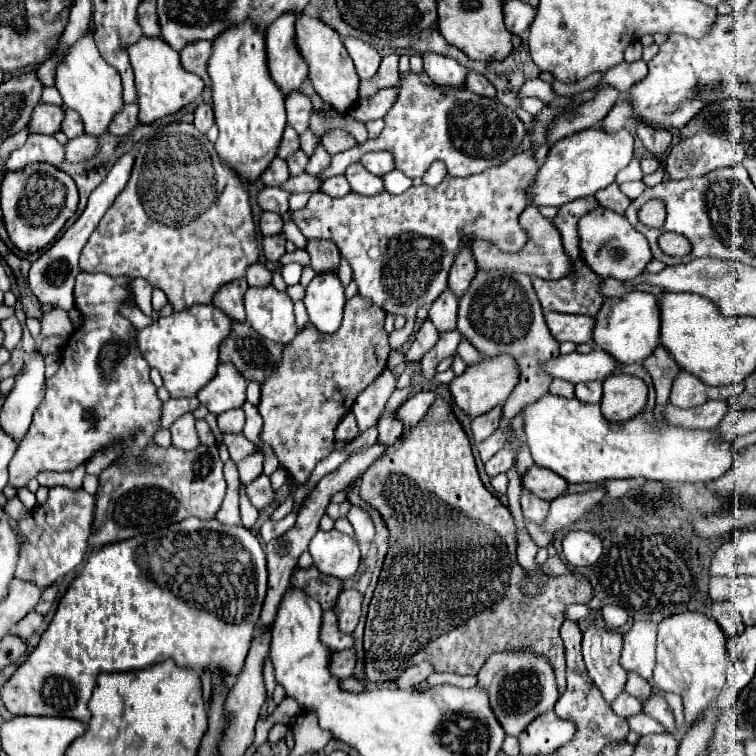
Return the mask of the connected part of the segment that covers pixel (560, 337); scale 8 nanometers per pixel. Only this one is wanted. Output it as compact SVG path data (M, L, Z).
M545 314L547 326L557 342L593 342L593 316L571 316L571 314Z

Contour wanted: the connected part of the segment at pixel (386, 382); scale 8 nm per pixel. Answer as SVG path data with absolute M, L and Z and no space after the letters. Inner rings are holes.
M385 370L371 386L367 386L367 390L363 390L361 396L357 396L351 412L359 420L357 422L359 434L377 424L381 412L385 410L389 396L393 394L395 388L397 388L397 380L395 380L393 372Z

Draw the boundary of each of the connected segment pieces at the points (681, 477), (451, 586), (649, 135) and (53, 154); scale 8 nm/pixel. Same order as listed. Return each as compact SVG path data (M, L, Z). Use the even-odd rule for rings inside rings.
M553 394L543 396L535 404L529 404L523 410L525 420L525 436L533 460L537 466L549 468L569 484L587 484L587 482L601 482L601 480L627 479L644 477L662 482L711 482L721 478L735 462L735 448L733 444L713 444L711 430L685 430L679 426L665 426L659 430L655 416L639 414L629 422L611 424L603 418L599 406L583 404L579 400L565 400Z
M439 396L433 406L429 408L429 412L425 414L425 418L413 426L407 428L403 432L403 436L387 448L387 452L373 462L373 466L369 466L363 474L363 490L361 490L361 498L371 504L373 508L379 510L379 514L383 516L383 520L387 522L387 528L391 532L391 540L389 540L389 552L383 564L383 572L379 576L373 600L369 604L369 614L367 614L367 624L365 624L365 678L371 682L389 682L395 680L401 670L417 664L417 662L429 662L433 664L435 672L455 672L455 674L477 674L481 670L481 666L485 664L485 660L495 654L495 652L515 652L515 650L529 650L533 654L541 654L545 658L549 658L549 664L553 666L555 678L557 678L557 690L559 694L565 692L565 646L560 635L561 624L563 624L563 612L569 604L587 604L591 600L591 584L581 576L581 574L563 574L563 576L547 576L543 574L541 578L545 580L545 588L539 596L529 598L525 594L521 594L521 580L525 578L525 570L519 566L517 562L517 526L513 522L513 516L509 512L507 506L503 506L481 482L481 478L477 476L477 466L475 466L475 458L471 452L471 444L467 434L463 432L457 416L453 414L451 406Z
M637 120L637 136L645 144L649 152L653 152L659 160L665 160L665 152L671 144L671 132L669 130L657 130L655 126L649 126L647 122Z
M31 134L21 148L11 152L9 160L5 162L5 172L21 170L33 162L49 162L55 166L65 162L63 160L63 146L53 136Z

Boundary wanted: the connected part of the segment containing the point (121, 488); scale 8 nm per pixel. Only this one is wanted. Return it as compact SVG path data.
M153 444L145 448L141 458L147 464L155 464L155 468L141 470L137 474L125 474L121 466L113 462L101 472L99 490L95 494L97 506L93 530L89 536L91 548L101 548L109 542L153 532L161 524L171 526L189 516L209 520L221 508L227 484L217 446L201 444L195 450L179 450L175 446L161 448L159 444Z

